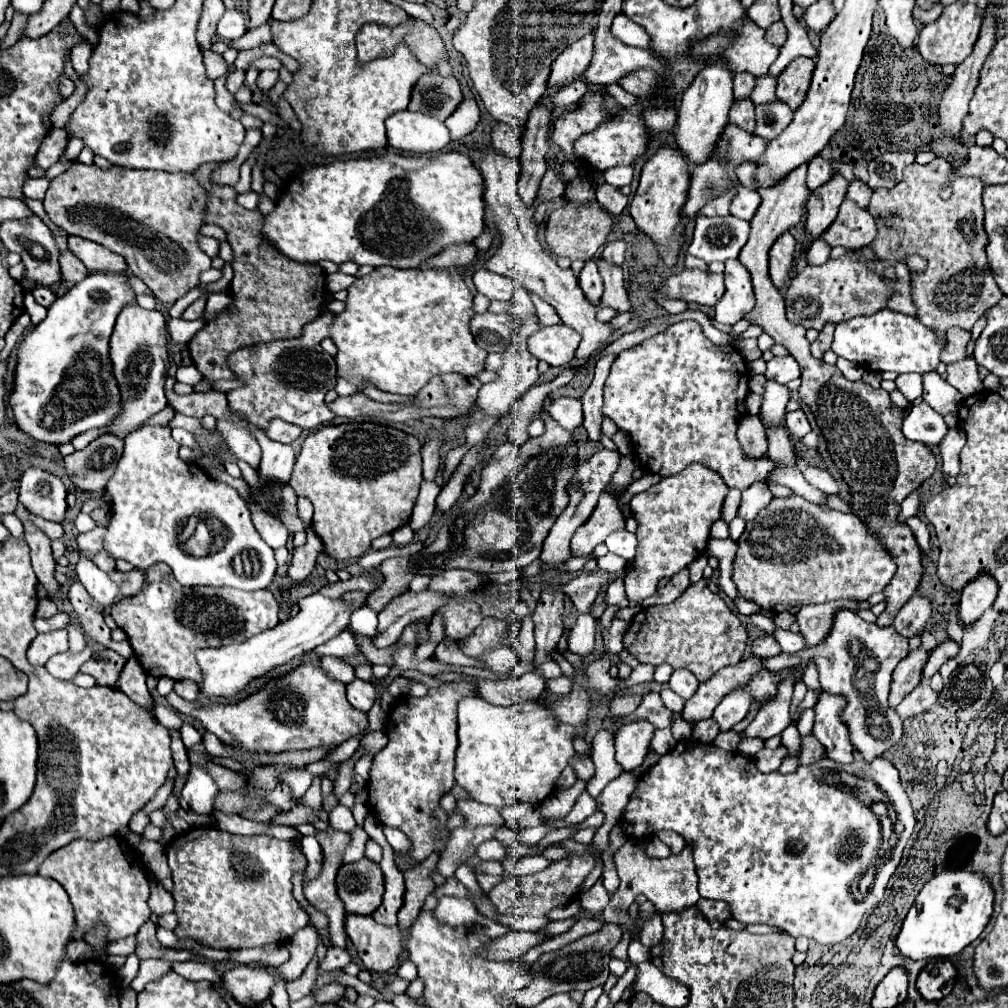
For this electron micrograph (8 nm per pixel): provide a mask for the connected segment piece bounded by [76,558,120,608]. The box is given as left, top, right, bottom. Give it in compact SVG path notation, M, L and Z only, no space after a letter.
M80 558L76 566L76 574L78 574L78 580L84 584L84 588L88 590L88 594L102 608L110 608L120 600L120 588L116 586L116 582L88 558Z

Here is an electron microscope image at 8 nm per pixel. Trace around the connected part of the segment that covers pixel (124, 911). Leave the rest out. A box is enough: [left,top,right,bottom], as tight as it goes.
[38,836,152,942]

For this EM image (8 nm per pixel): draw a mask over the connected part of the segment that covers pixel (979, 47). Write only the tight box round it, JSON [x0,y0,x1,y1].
[940,14,996,136]

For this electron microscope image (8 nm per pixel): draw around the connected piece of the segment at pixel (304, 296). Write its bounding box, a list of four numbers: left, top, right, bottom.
[188,164,326,392]

